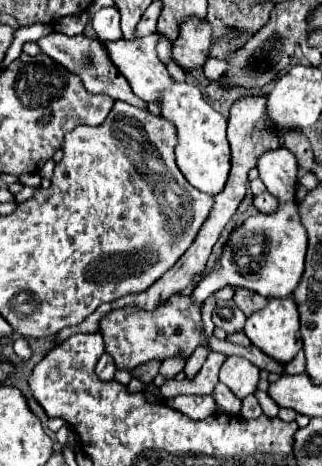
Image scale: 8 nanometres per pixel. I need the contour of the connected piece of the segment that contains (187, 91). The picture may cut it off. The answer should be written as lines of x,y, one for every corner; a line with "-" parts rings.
151,34
139,40
117,40
117,42
105,42
109,56
113,64
123,72
123,76
129,80
133,92
143,102
159,102
161,116
169,122
173,122
177,130
177,166
187,178
187,182
205,192
205,194
219,194
227,182
229,176
229,142
227,142
227,120
213,110
201,96
199,88
195,84
187,82
175,82
165,64
157,58
155,44
159,36

